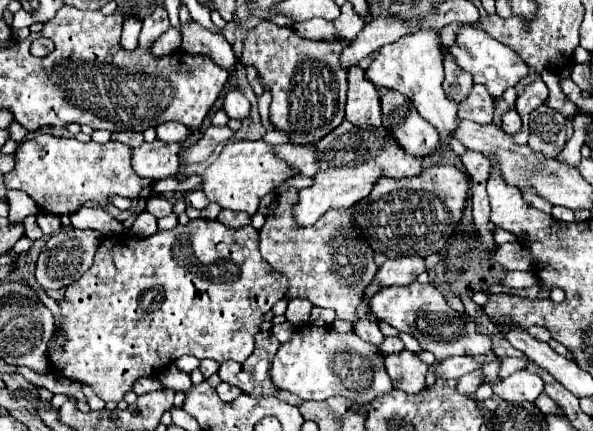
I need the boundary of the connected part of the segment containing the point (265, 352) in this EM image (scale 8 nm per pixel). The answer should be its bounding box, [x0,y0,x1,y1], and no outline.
[219,332,279,396]

